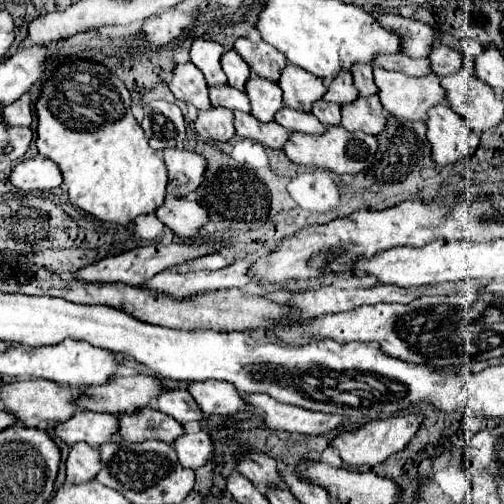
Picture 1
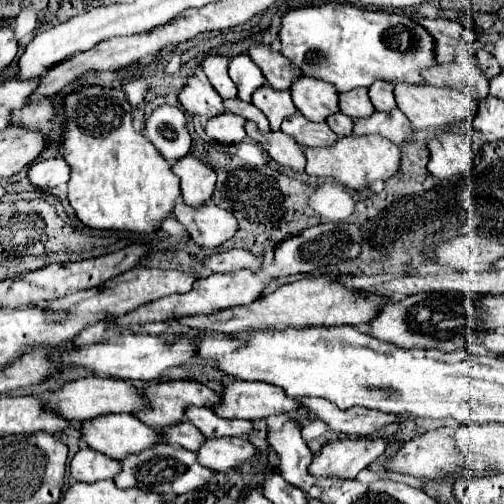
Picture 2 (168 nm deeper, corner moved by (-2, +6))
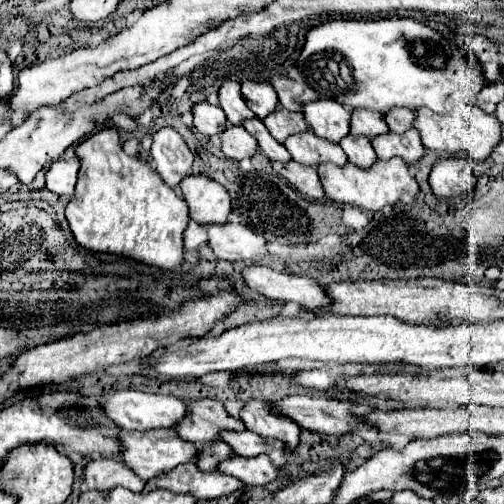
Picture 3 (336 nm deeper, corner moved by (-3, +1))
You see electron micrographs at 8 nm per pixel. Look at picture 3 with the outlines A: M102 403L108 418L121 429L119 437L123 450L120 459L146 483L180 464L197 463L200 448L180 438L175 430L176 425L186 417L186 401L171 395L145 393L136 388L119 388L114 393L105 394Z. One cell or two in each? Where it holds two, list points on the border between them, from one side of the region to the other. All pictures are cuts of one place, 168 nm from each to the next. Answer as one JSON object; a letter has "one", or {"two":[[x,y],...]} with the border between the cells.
{"A":{"two":[[121,429],[135,429],[139,431],[159,427],[171,427],[174,429]]}}

